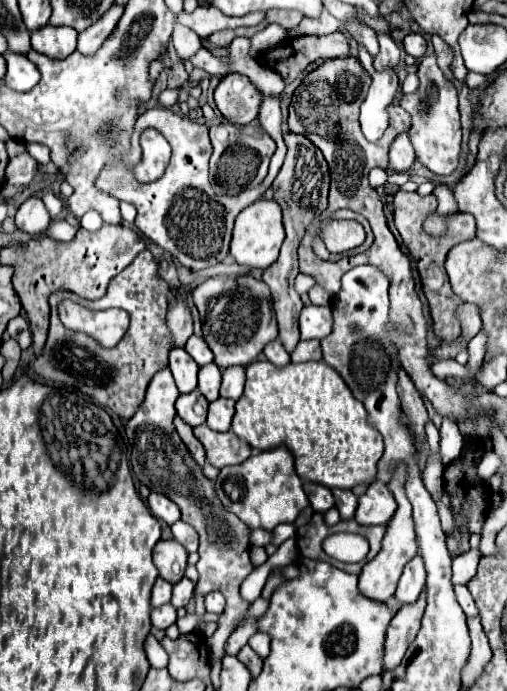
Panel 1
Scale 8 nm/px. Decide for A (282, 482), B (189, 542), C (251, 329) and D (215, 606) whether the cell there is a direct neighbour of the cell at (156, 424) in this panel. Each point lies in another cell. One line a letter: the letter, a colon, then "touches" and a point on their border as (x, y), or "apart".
A: touches (227, 510)
B: touches (194, 530)
C: apart
D: touches (222, 594)

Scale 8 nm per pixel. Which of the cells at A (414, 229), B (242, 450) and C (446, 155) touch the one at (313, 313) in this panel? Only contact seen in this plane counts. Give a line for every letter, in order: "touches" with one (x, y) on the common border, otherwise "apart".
A: apart
B: apart
C: apart

